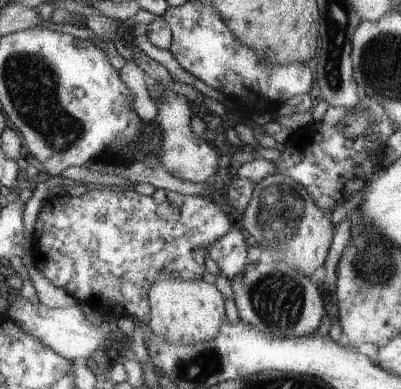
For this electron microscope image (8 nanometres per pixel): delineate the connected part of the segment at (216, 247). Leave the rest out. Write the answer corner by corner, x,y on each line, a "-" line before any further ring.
234,227
226,236
213,242
207,250
207,256
217,262
220,274
230,281
240,276
248,264
246,257
248,245
243,237
244,233
240,227

